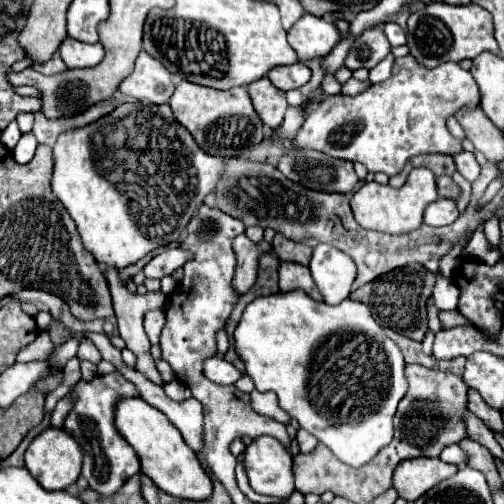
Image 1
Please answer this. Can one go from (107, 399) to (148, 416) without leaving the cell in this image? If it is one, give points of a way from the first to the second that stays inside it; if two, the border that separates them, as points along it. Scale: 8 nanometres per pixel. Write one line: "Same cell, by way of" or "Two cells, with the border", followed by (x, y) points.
Two cells, with the border (141, 471), (139, 455), (121, 432), (117, 430), (116, 407), (124, 399), (142, 399)

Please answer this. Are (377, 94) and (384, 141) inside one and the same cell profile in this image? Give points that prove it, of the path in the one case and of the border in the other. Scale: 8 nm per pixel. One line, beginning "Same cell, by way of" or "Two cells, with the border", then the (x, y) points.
Same cell, by way of (373, 128)

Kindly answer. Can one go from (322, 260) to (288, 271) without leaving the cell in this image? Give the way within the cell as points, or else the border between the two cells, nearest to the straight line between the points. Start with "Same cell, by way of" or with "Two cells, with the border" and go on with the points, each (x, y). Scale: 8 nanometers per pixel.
Two cells, with the border (308, 266), (311, 276), (323, 297), (323, 301)

